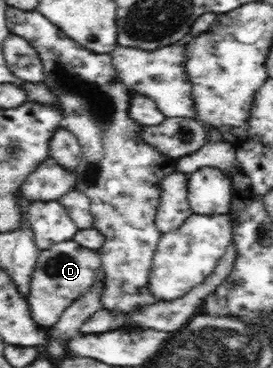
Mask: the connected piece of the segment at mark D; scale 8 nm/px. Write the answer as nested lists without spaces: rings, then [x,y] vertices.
[[[73,239],[53,243],[47,249],[40,250],[30,282],[30,295],[27,297],[30,317],[39,326],[50,329],[73,301],[94,287],[97,278],[105,278],[101,269],[101,256],[97,250],[87,249]]]

